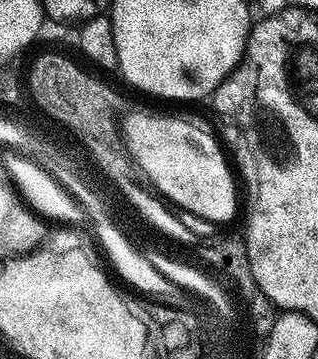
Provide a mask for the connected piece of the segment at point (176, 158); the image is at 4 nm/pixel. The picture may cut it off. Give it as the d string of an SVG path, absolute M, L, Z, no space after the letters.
M141 111L135 112L125 123L123 121L123 129L124 125L125 137L133 153L132 162L137 162L138 169L153 181L158 187L156 190L174 208L190 211L218 225L236 217L237 183L211 132L173 115L144 115Z

